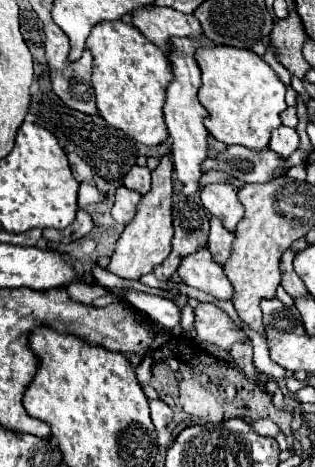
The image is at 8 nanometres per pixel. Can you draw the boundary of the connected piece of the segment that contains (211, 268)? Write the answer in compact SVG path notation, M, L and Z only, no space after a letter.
M199 249L199 253L183 257L177 273L183 283L209 293L215 299L233 299L233 285L227 281L223 267L213 261L209 249Z

